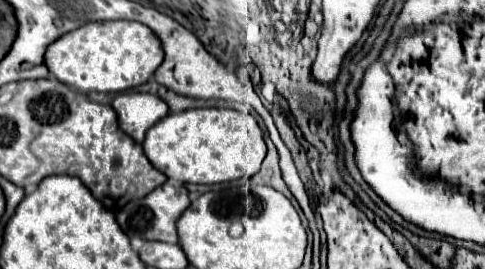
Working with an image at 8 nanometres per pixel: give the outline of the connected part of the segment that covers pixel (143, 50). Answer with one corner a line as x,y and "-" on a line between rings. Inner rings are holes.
87,22
85,26
57,38
45,54
47,70
59,82
81,92
125,92
141,86
163,62
163,50
157,36
139,22

